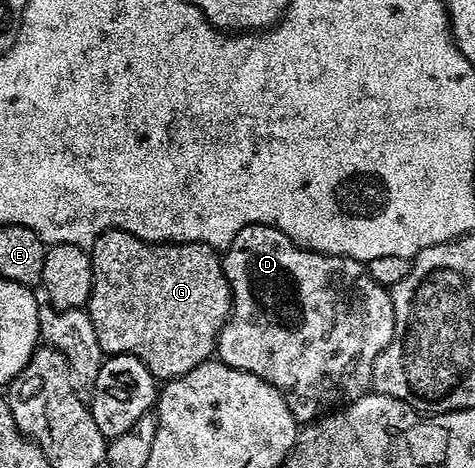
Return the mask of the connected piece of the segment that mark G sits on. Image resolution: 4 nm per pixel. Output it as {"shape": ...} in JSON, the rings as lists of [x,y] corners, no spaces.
{"shape":[[[119,228],[108,230],[96,238],[94,247],[89,249],[90,265],[94,281],[90,291],[90,303],[88,311],[92,318],[92,326],[96,330],[96,342],[100,342],[100,350],[103,354],[111,356],[135,356],[154,375],[155,381],[165,382],[175,380],[188,370],[200,366],[205,360],[211,359],[215,355],[218,346],[218,335],[226,324],[226,319],[230,316],[230,283],[222,269],[221,255],[215,249],[209,248],[207,244],[152,244],[149,240],[141,240],[132,234],[128,234]]]}

